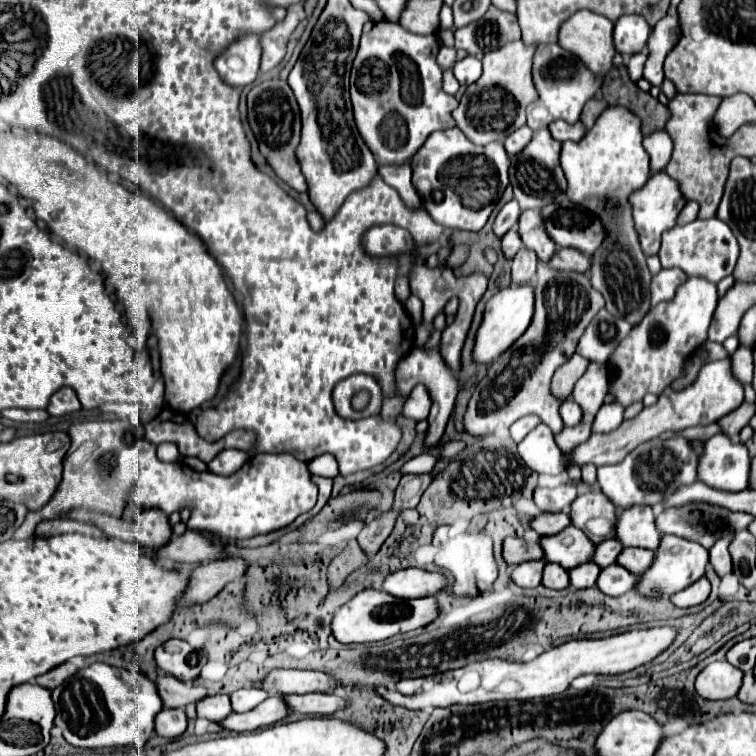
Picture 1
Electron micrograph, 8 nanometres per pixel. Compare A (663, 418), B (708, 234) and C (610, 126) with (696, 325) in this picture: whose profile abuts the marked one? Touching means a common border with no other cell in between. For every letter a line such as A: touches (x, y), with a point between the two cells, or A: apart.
A: touches (664, 389)
B: touches (705, 277)
C: touches (642, 318)

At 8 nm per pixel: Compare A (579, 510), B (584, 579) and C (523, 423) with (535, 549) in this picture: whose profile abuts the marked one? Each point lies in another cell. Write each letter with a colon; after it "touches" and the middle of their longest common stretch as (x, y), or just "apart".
A: apart
B: apart
C: apart

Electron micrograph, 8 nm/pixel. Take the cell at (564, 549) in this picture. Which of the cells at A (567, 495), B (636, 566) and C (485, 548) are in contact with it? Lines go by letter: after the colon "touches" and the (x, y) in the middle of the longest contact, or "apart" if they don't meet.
A: apart
B: apart
C: apart

